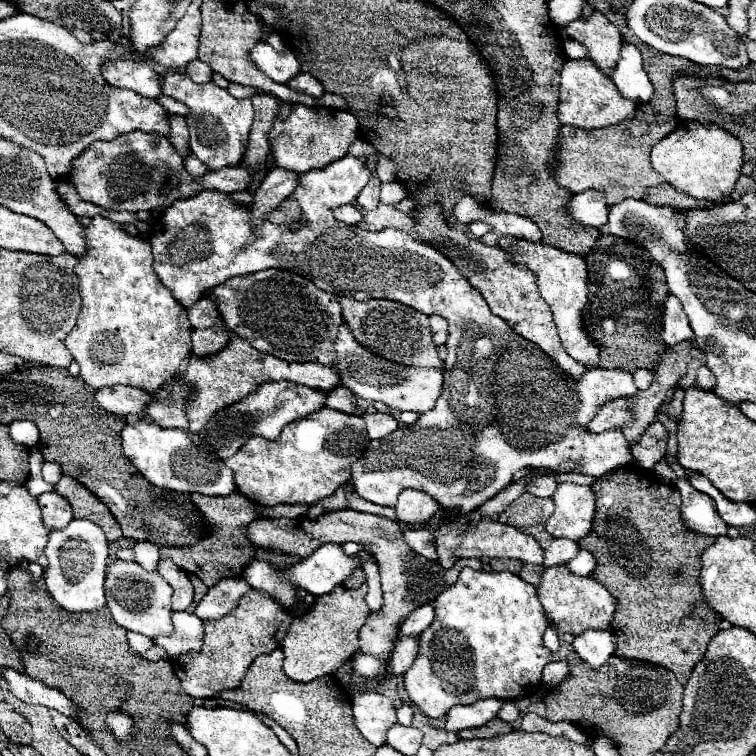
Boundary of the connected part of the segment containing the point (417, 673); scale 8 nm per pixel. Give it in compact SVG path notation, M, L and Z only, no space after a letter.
M462 568L458 582L454 586L450 586L448 590L440 592L440 596L434 600L434 622L420 634L420 654L414 660L414 664L410 666L410 670L404 674L404 688L410 696L410 700L428 716L428 718L442 718L452 706L456 704L474 704L482 698L502 698L502 700L516 700L516 698L526 698L532 696L540 682L542 682L542 670L548 662L552 662L552 652L548 648L542 646L542 634L548 628L548 620L544 614L544 608L540 604L540 600L536 598L536 588L528 582L524 582L520 576L512 574L512 572L482 572L482 570L472 570L472 568Z

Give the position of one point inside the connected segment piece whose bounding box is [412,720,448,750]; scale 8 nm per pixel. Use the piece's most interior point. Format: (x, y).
(433, 737)

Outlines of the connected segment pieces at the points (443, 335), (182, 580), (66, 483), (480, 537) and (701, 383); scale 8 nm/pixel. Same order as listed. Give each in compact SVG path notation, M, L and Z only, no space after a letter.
M430 316L430 328L432 328L432 340L436 346L446 344L448 338L448 322L442 316Z
M160 560L158 574L164 576L164 580L174 588L172 596L172 610L188 610L192 606L194 598L194 586L184 570L180 570L172 560Z
M62 476L54 488L60 496L64 496L72 504L74 518L92 520L106 532L106 538L110 542L122 538L120 526L116 524L114 516L108 512L108 508L104 508L104 504L100 504L100 500L96 500L96 496L92 496L92 492L88 492L88 488L84 488L70 476Z
M480 518L476 524L470 520L452 520L436 530L436 546L438 546L438 562L442 568L452 568L460 558L514 558L526 564L542 564L544 550L538 540L516 530L514 526L500 524L492 518Z
M700 366L696 374L696 386L702 390L712 390L714 384L716 384L716 376L712 374L712 370L708 366Z

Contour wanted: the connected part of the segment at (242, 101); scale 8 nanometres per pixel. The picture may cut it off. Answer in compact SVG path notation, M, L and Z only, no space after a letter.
M178 72L162 74L162 94L188 106L186 124L190 130L190 150L208 168L220 170L226 166L236 166L242 160L244 144L248 142L248 132L254 120L250 98L234 98L228 94L228 90L216 86L214 82L196 84L186 74Z

